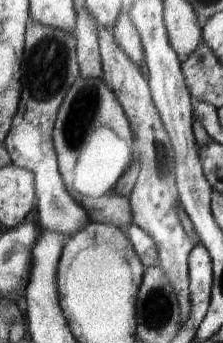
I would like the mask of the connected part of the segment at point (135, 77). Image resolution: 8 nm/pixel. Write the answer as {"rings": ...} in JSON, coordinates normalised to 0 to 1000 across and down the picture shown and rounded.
{"rings":[[[439,79],[435,96],[453,195],[462,198],[453,227],[520,277],[583,359],[587,382],[610,397],[610,434],[632,493],[578,577],[592,641],[664,688],[677,688],[704,714],[713,773],[744,790],[780,843],[812,901],[816,948],[825,948],[857,904],[848,741],[883,708],[852,700],[839,676],[825,676],[789,624],[803,571],[785,534],[780,434],[749,379],[726,362],[709,318],[682,292],[664,236],[628,210],[628,195],[520,128],[493,82]]]}

